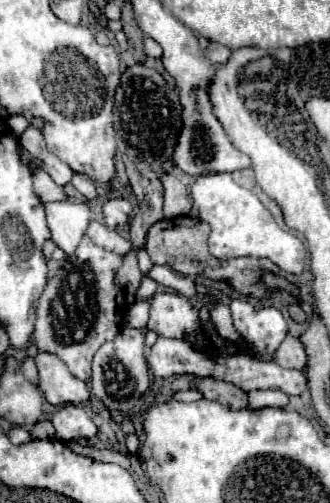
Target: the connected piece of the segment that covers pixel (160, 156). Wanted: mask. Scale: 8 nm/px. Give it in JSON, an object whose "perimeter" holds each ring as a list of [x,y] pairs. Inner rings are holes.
{"perimeter":[[[136,64],[136,66],[128,68],[122,74],[122,84],[116,92],[114,130],[118,132],[116,134],[118,152],[126,166],[126,174],[128,174],[132,190],[134,190],[134,196],[138,200],[138,208],[140,208],[140,212],[136,212],[128,224],[132,250],[124,256],[120,270],[116,270],[116,282],[118,282],[118,286],[124,288],[128,304],[132,304],[134,294],[140,284],[140,278],[142,278],[136,254],[144,246],[148,228],[164,218],[164,214],[162,214],[164,188],[162,188],[160,178],[174,168],[172,154],[174,154],[174,148],[178,144],[178,136],[182,130],[182,106],[180,106],[180,98],[178,98],[176,90],[170,88],[168,82],[146,64]]]}

